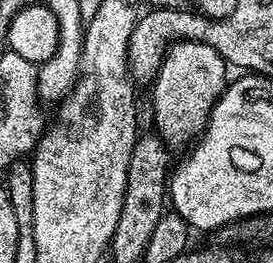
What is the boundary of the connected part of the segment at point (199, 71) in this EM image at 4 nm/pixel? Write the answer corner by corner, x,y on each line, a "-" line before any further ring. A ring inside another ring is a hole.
176,41
166,51
158,73
151,82
154,103
153,125
170,150
188,146
207,127
211,111
220,99
231,73
230,66
207,42

